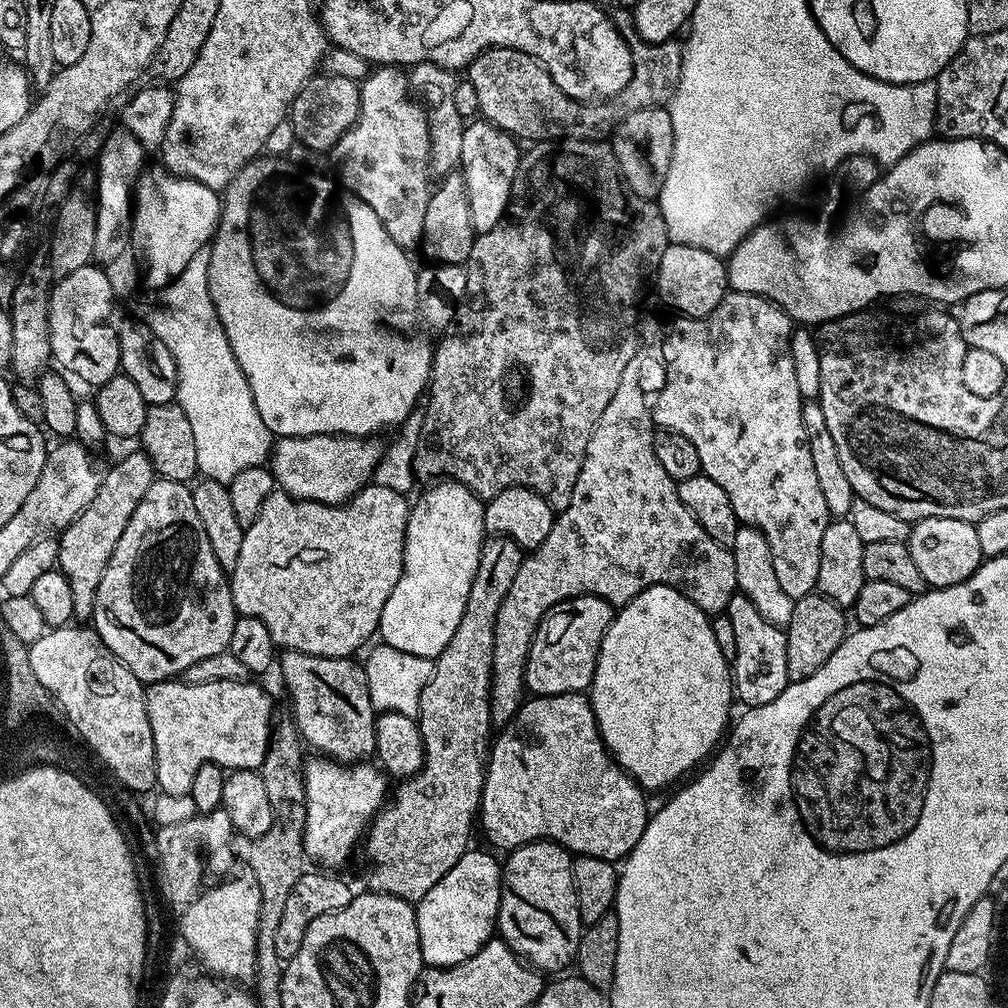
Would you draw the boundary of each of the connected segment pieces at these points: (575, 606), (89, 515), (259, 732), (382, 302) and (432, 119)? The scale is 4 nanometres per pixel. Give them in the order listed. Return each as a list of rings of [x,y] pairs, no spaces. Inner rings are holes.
[[[575,596],[551,608],[542,618],[528,651],[524,671],[525,689],[532,696],[587,693],[592,687],[602,638],[613,615],[613,605],[601,596]]]
[[[143,450],[128,452],[117,464],[112,464],[100,477],[98,494],[70,522],[67,528],[59,533],[60,549],[56,559],[60,573],[70,582],[70,595],[74,598],[74,617],[77,621],[91,621],[94,610],[94,598],[98,590],[98,582],[102,582],[102,574],[106,574],[106,566],[114,554],[114,546],[118,546],[118,538],[122,538],[122,530],[126,530],[126,522],[134,518],[134,510],[138,510],[138,502],[146,498],[146,490],[158,479],[156,469],[152,467],[152,459]]]
[[[183,679],[160,680],[147,685],[144,701],[150,718],[150,730],[154,734],[154,758],[156,759],[156,788],[166,794],[189,795],[194,774],[204,764],[217,764],[225,770],[259,769],[272,736],[272,700],[248,680],[223,680],[205,684],[186,684]]]
[[[264,154],[264,155],[261,155],[261,156],[260,156],[260,157],[259,157],[259,158],[257,158],[257,159],[254,159],[254,160],[252,160],[252,161],[251,161],[251,162],[250,162],[250,163],[249,163],[249,164],[248,164],[248,165],[247,165],[247,166],[246,166],[246,167],[244,167],[244,169],[242,169],[242,171],[240,171],[240,172],[239,172],[239,173],[238,173],[238,174],[237,174],[237,176],[236,176],[236,177],[234,177],[234,179],[232,179],[232,180],[231,180],[231,182],[229,182],[229,183],[228,183],[228,186],[227,186],[227,188],[225,188],[225,189],[223,189],[223,192],[222,192],[222,207],[221,207],[221,210],[220,210],[220,225],[218,225],[218,226],[217,226],[217,228],[216,228],[216,234],[215,234],[215,237],[214,237],[214,243],[213,243],[213,244],[212,244],[212,245],[211,245],[211,248],[210,248],[210,255],[211,255],[211,260],[210,260],[210,270],[209,270],[209,271],[208,271],[208,277],[209,277],[209,278],[210,278],[210,296],[211,296],[211,298],[212,298],[212,301],[213,301],[213,302],[214,302],[214,306],[215,306],[215,307],[216,307],[216,309],[217,309],[217,310],[218,310],[218,318],[219,318],[219,319],[220,319],[220,321],[221,321],[221,322],[222,322],[222,326],[223,326],[223,327],[224,327],[224,329],[225,329],[225,330],[226,330],[226,338],[227,338],[227,339],[228,339],[228,341],[229,341],[229,342],[230,342],[230,350],[234,350],[234,358],[238,358],[238,366],[242,366],[242,374],[246,374],[246,382],[250,382],[250,390],[251,390],[251,391],[252,391],[252,393],[253,393],[253,394],[254,394],[254,406],[258,406],[258,414],[262,414],[262,422],[266,422],[266,426],[267,426],[267,427],[268,427],[268,429],[270,429],[270,430],[271,430],[271,431],[272,431],[272,435],[273,435],[273,437],[276,437],[276,438],[279,438],[279,437],[281,437],[281,436],[362,436],[362,437],[365,437],[365,438],[372,438],[372,437],[375,437],[375,436],[376,436],[376,435],[377,435],[377,434],[380,434],[380,433],[376,433],[376,432],[380,432],[380,431],[382,431],[382,430],[383,430],[383,428],[391,428],[391,430],[392,430],[392,429],[395,429],[395,428],[396,428],[396,427],[397,427],[397,426],[399,426],[399,425],[401,425],[401,424],[402,424],[402,423],[403,423],[403,421],[404,421],[404,419],[406,419],[406,418],[407,418],[407,416],[408,416],[408,415],[409,415],[409,414],[411,414],[411,412],[412,412],[412,411],[413,411],[413,410],[414,410],[414,409],[415,409],[415,408],[416,408],[416,407],[417,407],[417,406],[418,406],[418,405],[419,405],[419,404],[420,404],[420,403],[421,403],[421,400],[422,400],[422,397],[423,397],[423,396],[424,396],[424,395],[425,395],[425,392],[426,392],[426,389],[427,389],[427,387],[428,387],[428,382],[429,382],[429,379],[430,379],[430,377],[431,377],[431,375],[432,375],[432,353],[433,353],[433,351],[434,351],[434,344],[433,344],[433,341],[431,341],[431,342],[430,342],[430,341],[428,341],[428,336],[427,336],[427,334],[428,334],[428,335],[429,335],[429,333],[428,333],[428,332],[427,332],[427,331],[425,331],[425,329],[424,329],[424,328],[423,328],[423,327],[420,327],[420,328],[421,328],[421,329],[420,329],[420,328],[416,328],[416,320],[417,320],[417,324],[418,324],[418,293],[417,293],[417,290],[416,290],[416,276],[415,276],[415,275],[414,275],[414,268],[413,268],[413,272],[412,272],[412,264],[411,264],[411,262],[410,262],[410,261],[408,261],[408,260],[407,260],[407,258],[408,258],[408,256],[409,256],[409,253],[408,253],[408,252],[407,252],[407,251],[404,251],[404,250],[402,250],[402,251],[400,251],[400,250],[398,250],[398,249],[397,249],[397,247],[396,247],[396,244],[395,244],[395,243],[394,243],[394,242],[393,242],[393,241],[392,241],[392,240],[391,240],[391,238],[389,238],[389,237],[388,237],[388,231],[386,231],[386,230],[385,230],[385,228],[384,228],[384,224],[383,224],[383,222],[382,222],[382,221],[380,221],[380,219],[379,219],[379,218],[378,218],[378,214],[374,214],[374,210],[370,210],[370,206],[366,206],[366,202],[362,202],[362,201],[361,201],[361,200],[359,200],[359,198],[357,198],[357,197],[356,197],[356,195],[354,195],[354,194],[353,194],[353,193],[352,193],[352,192],[350,192],[350,191],[348,191],[348,189],[347,189],[347,188],[345,188],[345,187],[343,187],[343,186],[341,186],[341,185],[340,185],[340,184],[339,184],[339,183],[337,183],[337,181],[336,181],[336,180],[335,180],[335,179],[333,179],[333,177],[332,177],[332,176],[331,176],[331,175],[328,175],[328,176],[329,176],[329,177],[328,177],[328,176],[319,176],[319,174],[318,174],[318,173],[316,173],[316,172],[312,172],[312,171],[316,171],[316,170],[309,170],[309,169],[308,169],[308,168],[307,168],[307,167],[304,167],[304,166],[301,166],[301,165],[300,165],[300,164],[299,164],[299,163],[297,163],[297,161],[295,161],[295,160],[293,160],[293,159],[291,159],[291,158],[285,158],[285,157],[284,157],[284,156],[274,156],[274,155],[271,155],[271,154]]]
[[[430,62],[411,65],[408,72],[408,85],[417,100],[424,106],[424,113],[428,119],[428,133],[430,134],[430,159],[428,166],[431,175],[443,178],[460,168],[462,158],[462,134],[466,127],[466,119],[458,114],[457,103],[454,102],[454,92],[458,83],[458,76],[451,68],[443,68]]]

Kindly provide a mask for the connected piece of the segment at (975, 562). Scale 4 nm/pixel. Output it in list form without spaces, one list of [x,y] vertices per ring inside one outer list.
[[[926,518],[912,524],[906,541],[914,563],[922,574],[925,585],[932,588],[954,586],[970,574],[974,574],[982,563],[975,523],[958,518]]]

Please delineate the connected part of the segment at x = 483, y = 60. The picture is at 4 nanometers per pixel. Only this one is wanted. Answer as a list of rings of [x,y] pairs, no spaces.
[[[634,26],[625,27],[623,33],[624,41],[630,46],[632,77],[614,99],[605,100],[603,104],[581,104],[579,100],[570,99],[558,88],[544,65],[516,48],[486,49],[466,69],[466,79],[478,94],[479,115],[495,128],[521,141],[607,141],[617,126],[634,114],[634,110],[665,107],[675,94],[682,74],[684,50],[679,39],[651,44],[640,37]]]

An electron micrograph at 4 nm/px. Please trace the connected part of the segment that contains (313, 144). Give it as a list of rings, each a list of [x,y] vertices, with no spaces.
[[[317,74],[302,86],[294,98],[290,123],[297,141],[303,147],[314,150],[317,154],[331,153],[335,146],[356,125],[360,116],[360,84],[350,78]]]

